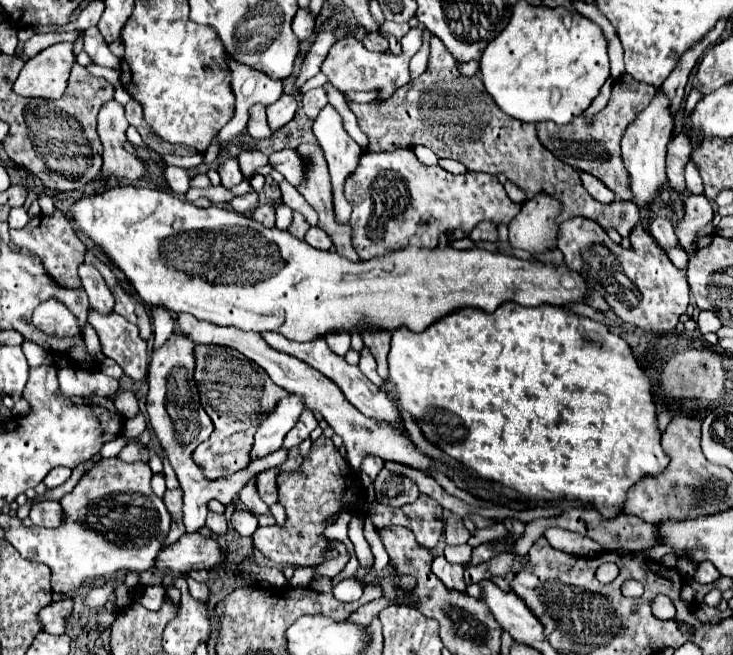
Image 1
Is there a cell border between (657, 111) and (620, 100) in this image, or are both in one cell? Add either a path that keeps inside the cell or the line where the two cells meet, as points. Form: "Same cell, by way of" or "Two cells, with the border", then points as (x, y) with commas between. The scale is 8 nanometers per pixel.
Two cells, with the border (622, 158), (621, 139), (629, 123), (632, 123), (632, 120), (635, 120), (637, 115), (649, 106), (649, 103), (655, 96), (656, 88)

